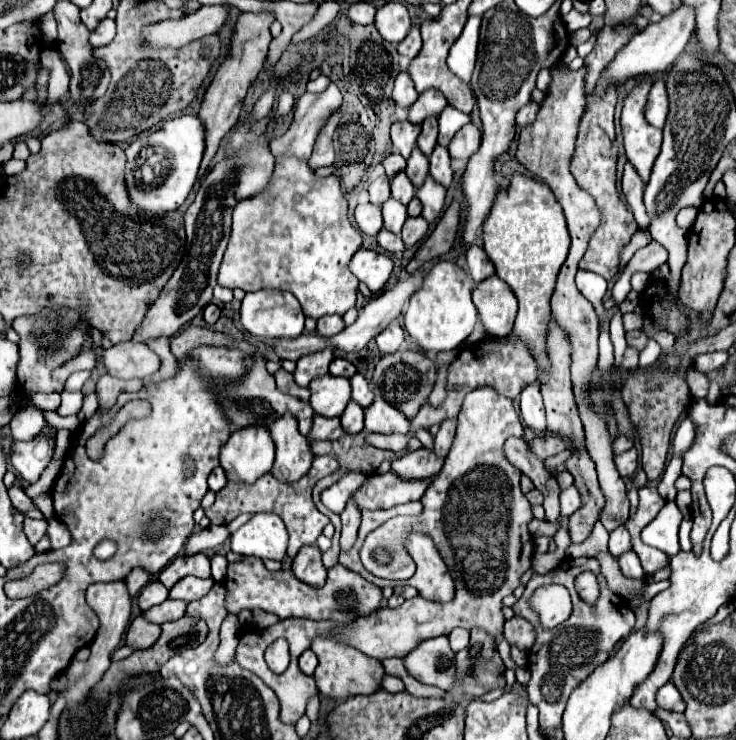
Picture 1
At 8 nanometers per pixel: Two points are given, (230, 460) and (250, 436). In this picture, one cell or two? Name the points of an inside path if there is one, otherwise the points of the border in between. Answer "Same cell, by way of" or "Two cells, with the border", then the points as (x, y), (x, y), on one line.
Same cell, by way of (245, 451)

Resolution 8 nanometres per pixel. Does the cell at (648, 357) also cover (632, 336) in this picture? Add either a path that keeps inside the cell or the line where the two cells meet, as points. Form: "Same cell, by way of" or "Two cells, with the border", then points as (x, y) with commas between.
Two cells, with the border (639, 353), (643, 352), (647, 348), (649, 342), (649, 335)

